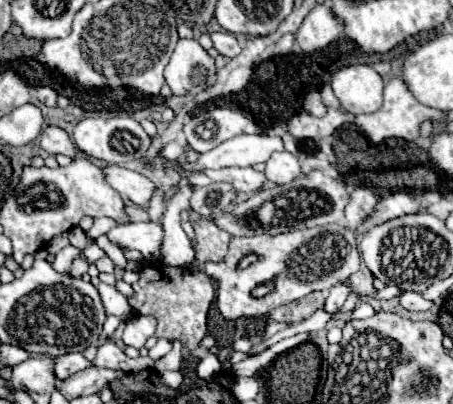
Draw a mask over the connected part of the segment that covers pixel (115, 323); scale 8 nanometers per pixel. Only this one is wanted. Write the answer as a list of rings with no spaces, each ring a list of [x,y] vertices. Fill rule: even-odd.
[[[112,315],[108,316],[103,325],[101,339],[105,340],[107,338],[110,338],[122,321],[126,322],[127,320],[123,317]]]

